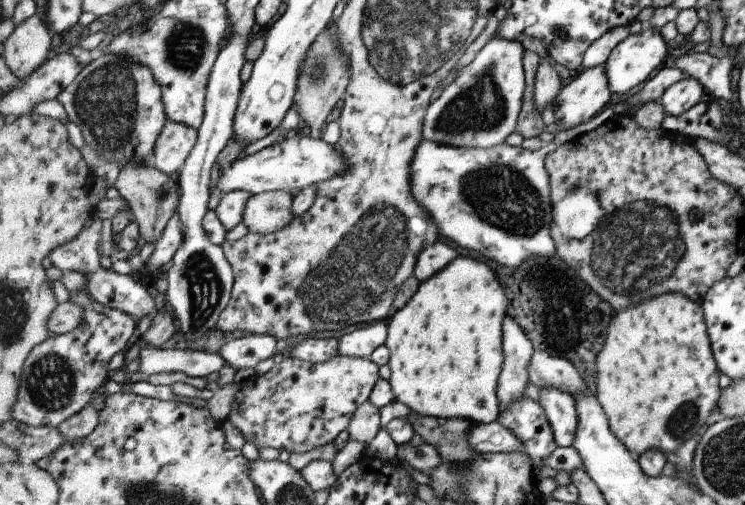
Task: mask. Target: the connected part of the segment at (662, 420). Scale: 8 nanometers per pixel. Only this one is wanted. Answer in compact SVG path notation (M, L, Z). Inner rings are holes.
M681 292L661 294L621 312L617 324L609 328L605 350L597 354L596 369L596 395L604 406L612 431L638 456L653 449L667 455L676 453L706 429L705 420L718 404L719 374L707 342L701 304Z

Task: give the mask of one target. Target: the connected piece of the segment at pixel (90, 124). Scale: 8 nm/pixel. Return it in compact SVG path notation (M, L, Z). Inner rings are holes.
M103 54L87 63L81 74L65 89L56 100L65 108L68 120L77 125L85 137L91 150L99 152L107 162L117 162L120 167L129 162L151 165L157 140L168 124L168 111L165 110L164 88L157 82L151 66L143 66L141 62L133 62L133 58L125 58L123 54Z

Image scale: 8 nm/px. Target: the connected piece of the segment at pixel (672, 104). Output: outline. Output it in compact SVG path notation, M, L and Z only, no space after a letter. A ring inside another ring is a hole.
M687 77L673 84L661 97L660 103L667 115L679 116L701 102L703 86L697 78Z

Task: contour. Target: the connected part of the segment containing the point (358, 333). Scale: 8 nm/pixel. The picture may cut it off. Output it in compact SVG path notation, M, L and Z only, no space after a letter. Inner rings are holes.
M385 321L369 323L357 328L339 339L339 352L348 357L370 356L388 339L388 323Z

